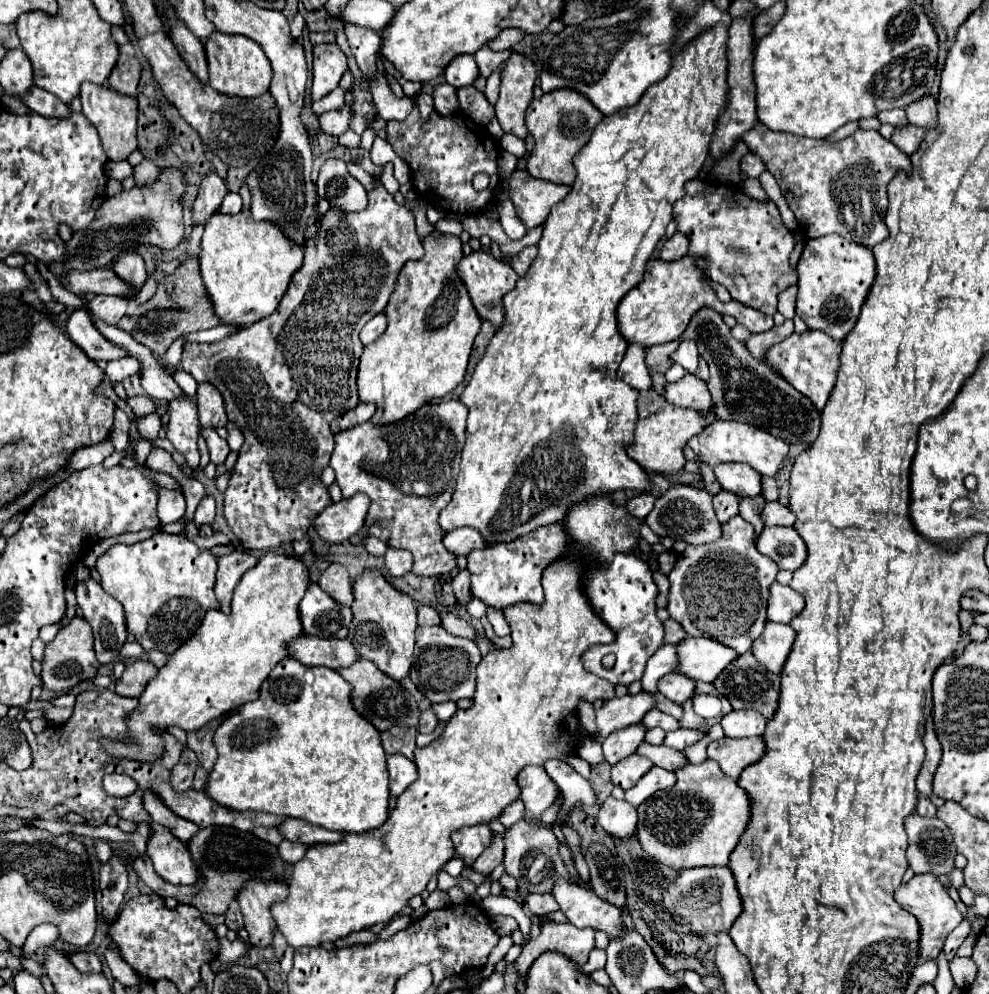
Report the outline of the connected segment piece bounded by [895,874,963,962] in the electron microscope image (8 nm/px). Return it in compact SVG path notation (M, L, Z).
M917 874L907 884L901 884L895 890L895 902L899 906L903 906L907 912L911 912L919 922L919 926L921 926L919 960L925 960L925 962L935 960L941 954L947 936L963 922L963 914L957 910L955 902L951 900L951 896L943 888L943 884L931 874Z

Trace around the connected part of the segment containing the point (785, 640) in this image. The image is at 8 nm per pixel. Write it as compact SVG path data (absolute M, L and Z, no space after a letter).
M767 622L765 630L751 648L753 656L763 664L769 672L779 674L795 640L795 630L789 624Z

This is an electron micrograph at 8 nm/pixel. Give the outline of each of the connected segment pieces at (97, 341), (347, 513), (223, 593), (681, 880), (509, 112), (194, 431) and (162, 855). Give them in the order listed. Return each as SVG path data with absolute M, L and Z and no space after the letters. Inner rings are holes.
M75 310L67 322L67 336L75 342L93 362L109 362L127 358L127 350L111 344L93 324L85 310Z
M355 494L351 498L343 498L327 506L313 522L317 534L331 542L341 544L347 542L365 522L365 510L369 508L369 498L365 494Z
M231 552L231 554L225 554L217 560L219 568L217 568L217 582L215 582L215 594L217 594L217 600L221 604L221 612L227 614L229 612L229 606L231 606L231 596L233 596L233 590L235 586L239 584L241 576L253 568L257 564L257 558L247 554L247 552Z
M727 866L723 868L691 868L681 870L673 880L673 920L687 926L693 934L705 938L721 930L729 930L735 918L741 914L741 900L735 890L733 874Z
M513 52L511 58L503 64L501 74L501 92L495 104L495 116L505 134L513 134L517 138L527 136L525 128L525 110L533 100L533 84L537 72L531 60Z
M183 396L181 400L173 400L167 406L169 422L167 422L167 438L175 446L175 450L187 458L189 468L199 466L197 452L197 436L199 436L199 420L197 420L197 404L193 398Z
M153 824L153 834L147 842L147 854L153 862L155 872L169 884L183 886L183 884L193 884L199 874L195 870L195 864L189 856L187 844L171 836L167 828Z

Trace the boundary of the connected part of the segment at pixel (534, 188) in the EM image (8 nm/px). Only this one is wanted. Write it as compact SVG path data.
M515 170L511 176L511 202L517 218L527 226L541 226L551 208L569 194L569 186L559 186L531 178L525 170Z

